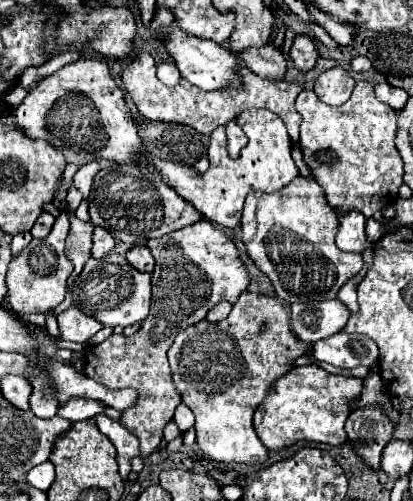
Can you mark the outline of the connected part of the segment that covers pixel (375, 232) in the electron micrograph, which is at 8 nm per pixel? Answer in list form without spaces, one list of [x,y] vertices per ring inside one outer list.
[[[373,218],[367,220],[367,240],[369,242],[377,242],[381,236],[385,234],[385,226]]]

